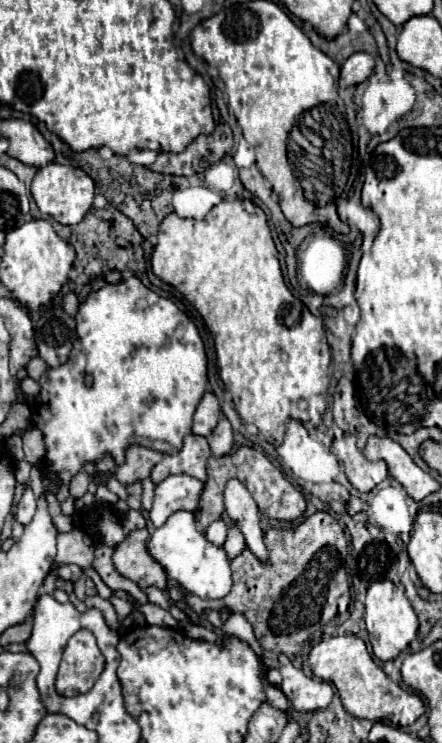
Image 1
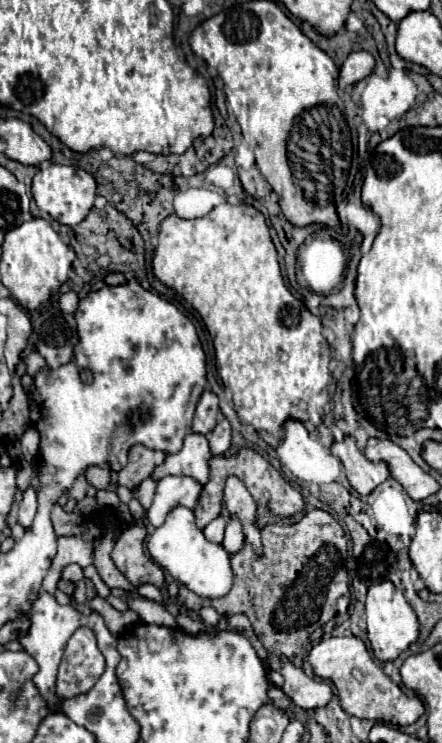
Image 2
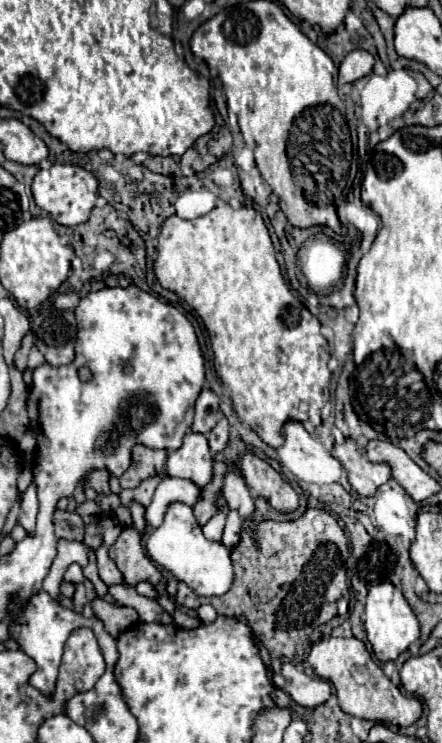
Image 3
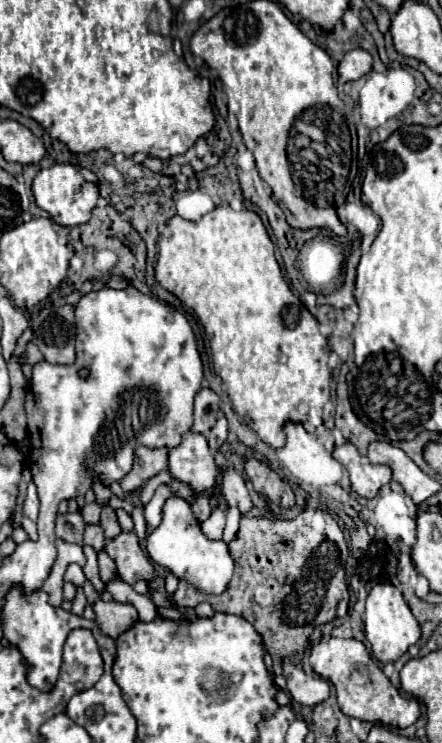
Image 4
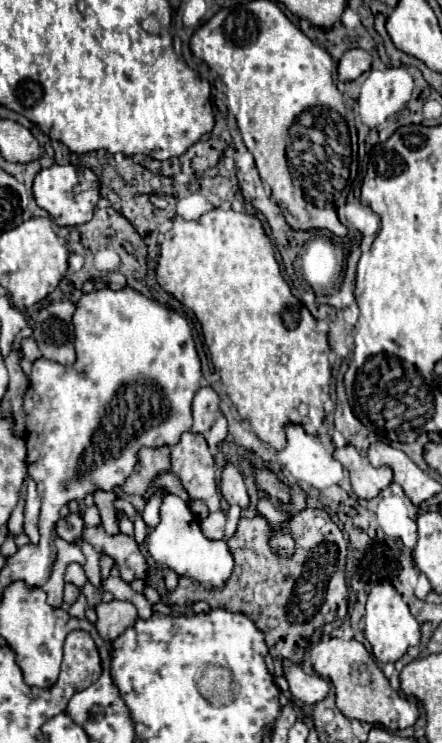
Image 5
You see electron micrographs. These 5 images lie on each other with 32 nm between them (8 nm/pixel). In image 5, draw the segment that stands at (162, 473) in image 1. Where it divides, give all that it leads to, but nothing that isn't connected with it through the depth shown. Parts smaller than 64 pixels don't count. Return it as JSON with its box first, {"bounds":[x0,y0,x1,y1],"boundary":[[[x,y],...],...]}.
{"bounds":[170,432,220,512],"boundary":[[[186,432],[180,444],[172,446],[170,462],[172,472],[180,478],[192,500],[204,500],[210,512],[220,508],[214,458],[202,434]]]}

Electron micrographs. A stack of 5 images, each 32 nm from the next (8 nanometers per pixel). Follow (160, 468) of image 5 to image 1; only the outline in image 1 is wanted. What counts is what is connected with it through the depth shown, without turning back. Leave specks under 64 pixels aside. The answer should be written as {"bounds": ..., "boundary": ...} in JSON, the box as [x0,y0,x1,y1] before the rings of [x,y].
{"bounds":[114,446,162,484],"boundary":[[[130,446],[126,450],[126,460],[122,466],[118,466],[114,472],[116,472],[116,478],[122,482],[122,484],[132,484],[136,480],[144,480],[150,476],[152,468],[162,460],[162,454],[160,452],[154,452],[154,450],[148,450],[144,446]]]}

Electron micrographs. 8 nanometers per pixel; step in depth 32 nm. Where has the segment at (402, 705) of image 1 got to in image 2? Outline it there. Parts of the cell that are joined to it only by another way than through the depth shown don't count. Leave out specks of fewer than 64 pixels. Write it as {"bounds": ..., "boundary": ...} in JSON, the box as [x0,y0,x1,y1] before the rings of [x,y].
{"bounds":[308,636,424,726],"boundary":[[[356,636],[346,638],[328,638],[316,644],[310,654],[308,662],[316,676],[330,680],[338,688],[340,706],[344,712],[356,718],[366,718],[374,722],[386,722],[392,726],[410,726],[424,714],[424,704],[418,696],[406,696],[398,684],[394,684],[382,668],[372,660],[366,644]]]}

